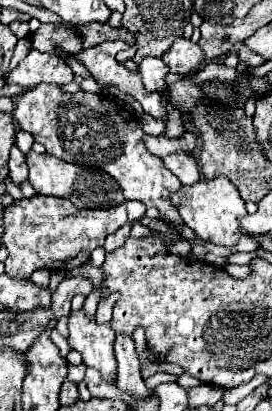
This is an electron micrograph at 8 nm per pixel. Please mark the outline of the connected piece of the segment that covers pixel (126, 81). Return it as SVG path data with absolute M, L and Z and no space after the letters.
M105 41L101 45L83 49L79 53L73 55L63 55L61 59L77 59L81 65L87 67L87 71L93 75L93 79L99 85L113 85L117 89L121 89L123 93L133 95L145 113L149 113L155 119L163 119L165 117L165 109L161 105L161 93L157 91L147 91L139 73L133 73L129 69L125 69L121 63L117 63L115 55L123 49L127 49L129 45L125 41Z

